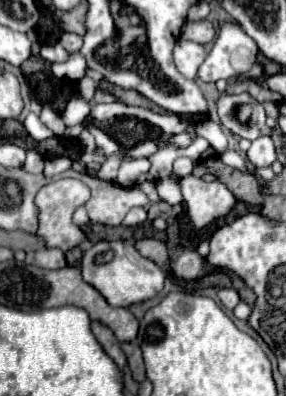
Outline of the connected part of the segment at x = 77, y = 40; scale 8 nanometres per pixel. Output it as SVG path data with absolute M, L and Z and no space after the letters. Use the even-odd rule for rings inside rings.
M62 34L60 44L62 44L66 50L80 50L82 38L80 38L78 34Z

